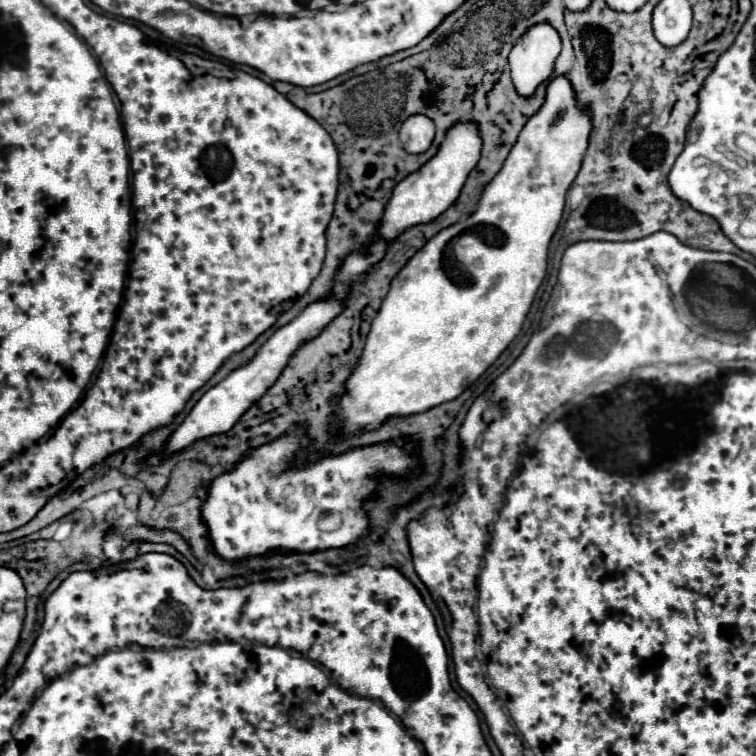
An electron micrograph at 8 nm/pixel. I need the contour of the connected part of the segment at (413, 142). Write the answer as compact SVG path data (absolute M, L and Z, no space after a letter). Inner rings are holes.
M410 116L400 128L400 140L408 154L422 154L434 140L434 124L428 116Z

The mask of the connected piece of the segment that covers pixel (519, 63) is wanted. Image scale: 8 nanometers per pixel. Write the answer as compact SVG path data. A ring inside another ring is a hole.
M550 24L530 28L516 42L508 60L514 88L522 98L532 98L536 88L552 76L558 54L560 36Z

